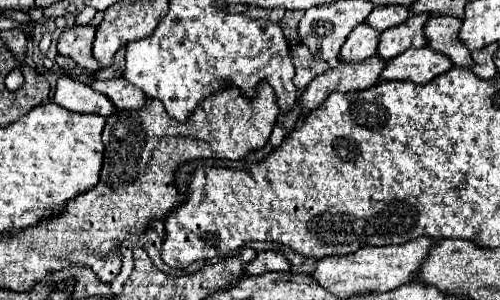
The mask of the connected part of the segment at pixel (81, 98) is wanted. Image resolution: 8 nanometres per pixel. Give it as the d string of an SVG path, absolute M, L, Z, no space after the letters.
M67 75L59 77L57 89L51 101L75 113L97 113L97 115L107 117L115 111L113 103L103 93L97 93L89 85L79 83Z

